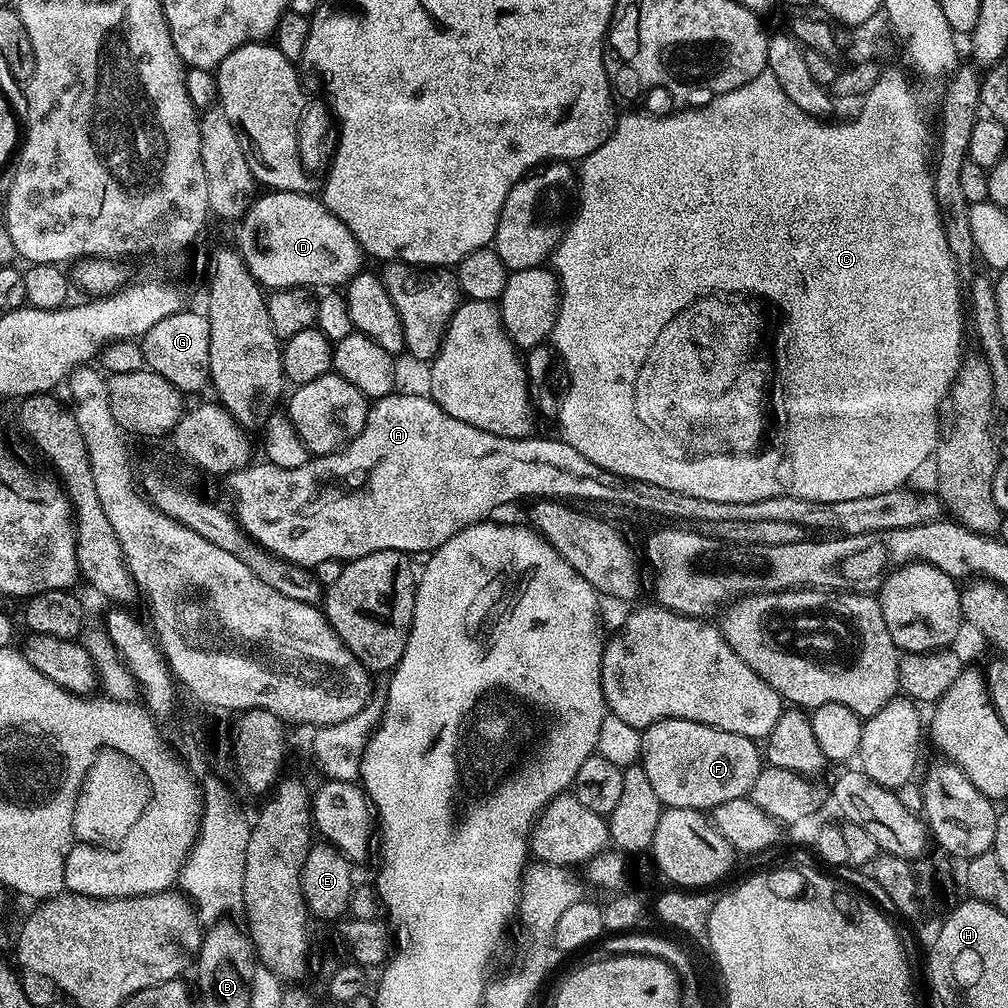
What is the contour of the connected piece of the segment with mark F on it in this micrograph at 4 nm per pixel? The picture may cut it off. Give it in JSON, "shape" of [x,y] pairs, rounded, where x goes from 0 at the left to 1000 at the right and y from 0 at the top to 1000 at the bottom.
{"shape":[[[654,714],[638,723],[633,758],[638,762],[641,772],[645,772],[645,781],[649,788],[653,788],[656,799],[705,804],[716,796],[733,794],[745,787],[748,772],[752,772],[756,761],[756,746],[751,735],[736,728],[724,728],[720,724],[684,714]]]}

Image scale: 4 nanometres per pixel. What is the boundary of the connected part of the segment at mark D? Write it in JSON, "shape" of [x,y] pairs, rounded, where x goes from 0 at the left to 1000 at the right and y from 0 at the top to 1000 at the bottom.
{"shape":[[[266,188],[255,193],[237,226],[238,243],[236,243],[236,249],[246,261],[250,275],[266,288],[311,284],[310,282],[341,284],[362,265],[363,251],[351,236],[351,232],[330,210],[325,209],[320,197],[313,195],[313,198],[306,190]]]}

